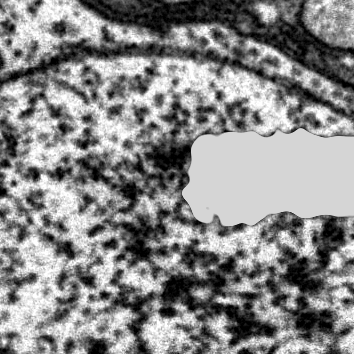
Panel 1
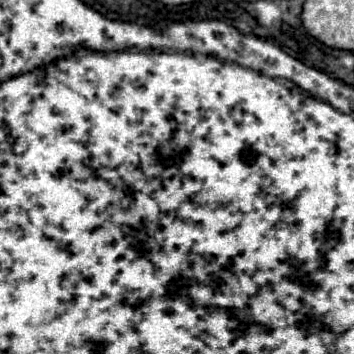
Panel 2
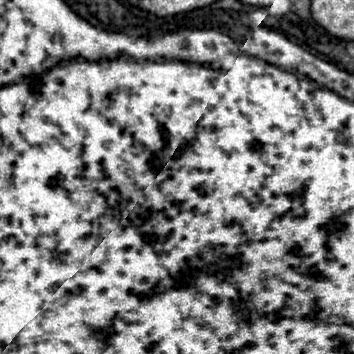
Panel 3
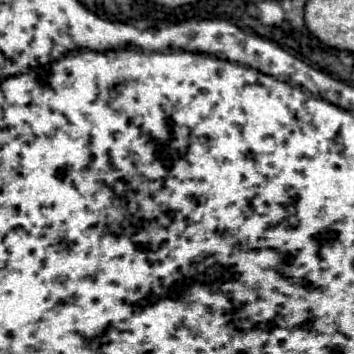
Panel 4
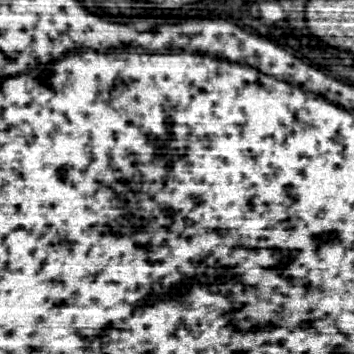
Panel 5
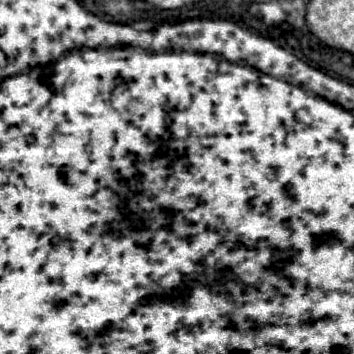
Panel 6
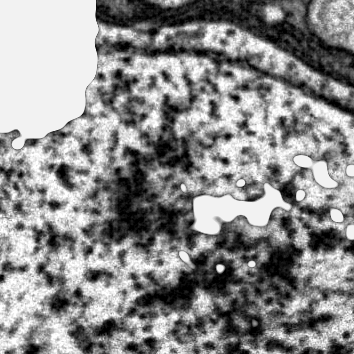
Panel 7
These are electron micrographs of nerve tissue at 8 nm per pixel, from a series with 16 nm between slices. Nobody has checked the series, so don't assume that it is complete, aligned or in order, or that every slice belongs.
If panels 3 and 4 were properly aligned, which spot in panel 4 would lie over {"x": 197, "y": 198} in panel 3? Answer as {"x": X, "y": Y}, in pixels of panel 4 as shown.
{"x": 190, "y": 208}

